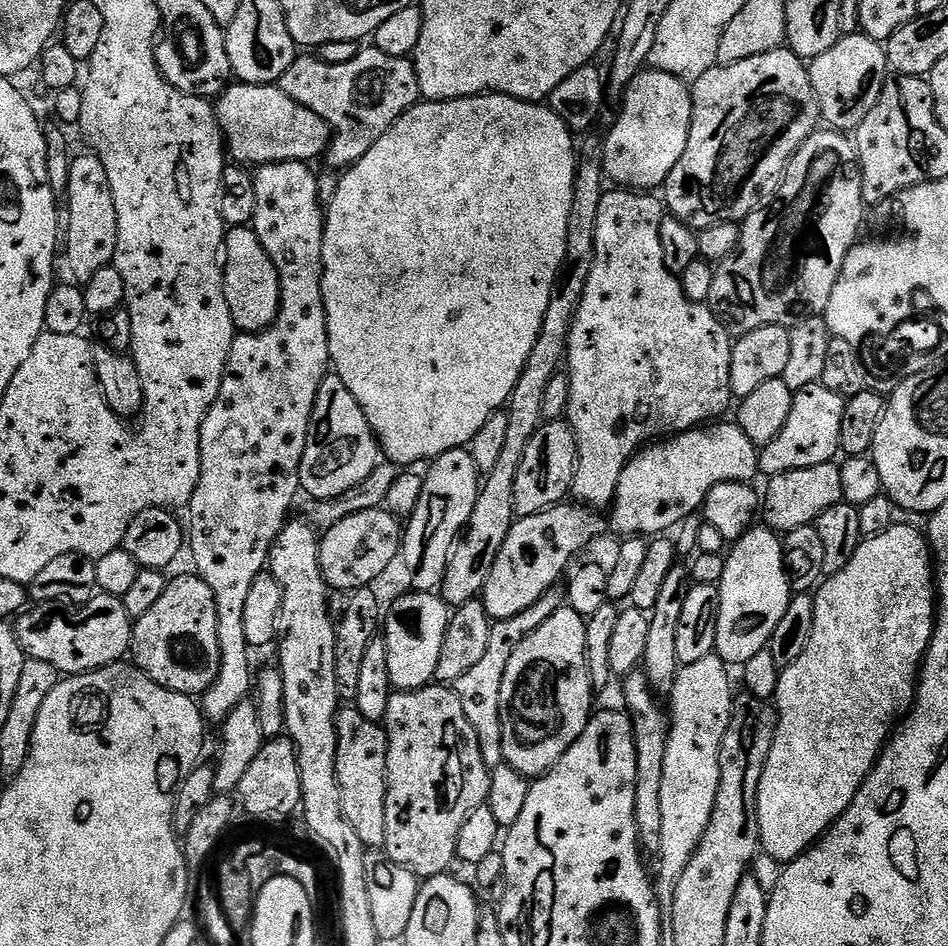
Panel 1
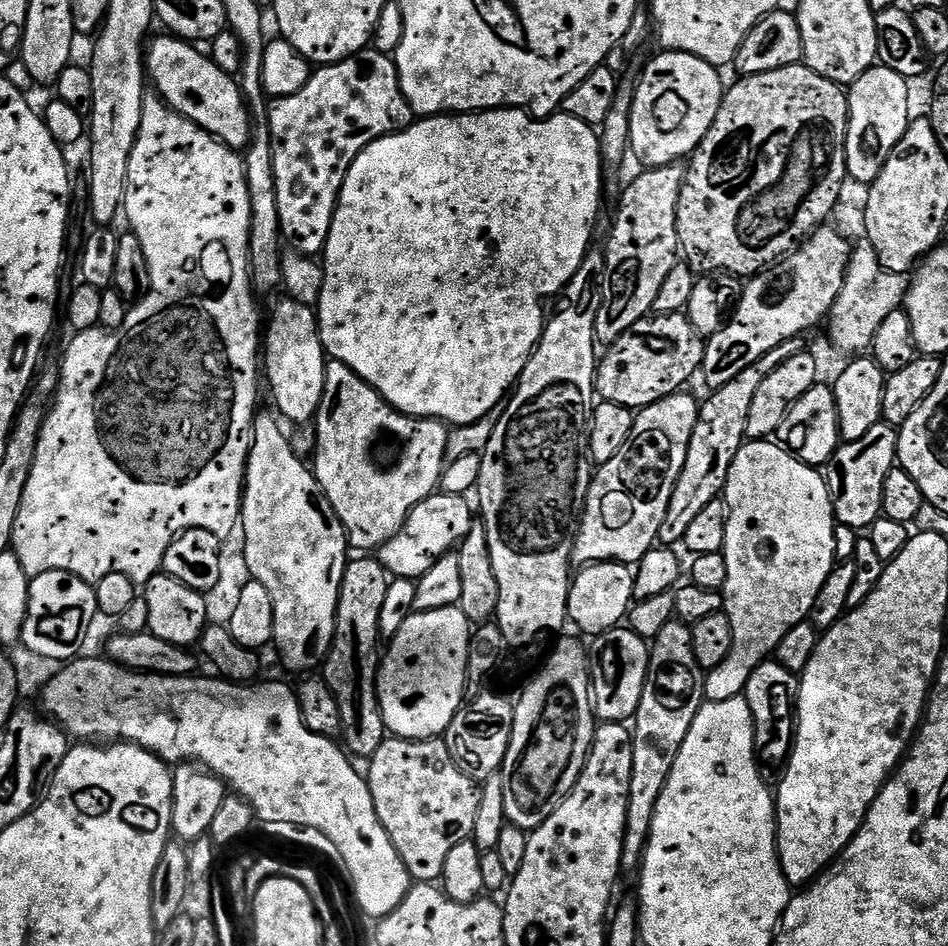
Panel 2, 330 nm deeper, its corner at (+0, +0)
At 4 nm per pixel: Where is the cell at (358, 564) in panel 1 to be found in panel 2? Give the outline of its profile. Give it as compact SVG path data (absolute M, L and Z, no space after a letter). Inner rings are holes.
M440 490L418 502L418 506L410 510L407 522L378 550L382 567L401 580L419 580L426 570L430 570L430 566L434 566L434 562L438 562L438 558L449 555L466 538L466 534L470 534L474 508L466 501L464 496L452 496Z

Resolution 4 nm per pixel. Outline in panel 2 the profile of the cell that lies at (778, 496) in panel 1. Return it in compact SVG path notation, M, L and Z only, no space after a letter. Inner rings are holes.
M883 422L875 424L862 438L841 443L826 465L828 489L836 511L836 523L867 530L882 515L882 486L886 474L897 467L897 429Z

